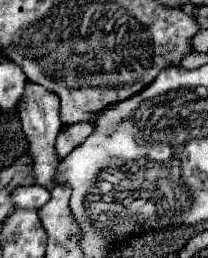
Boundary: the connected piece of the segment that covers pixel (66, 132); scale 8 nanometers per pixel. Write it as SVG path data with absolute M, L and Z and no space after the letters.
M81 122L81 124L73 124L73 126L63 128L57 138L59 156L67 156L73 150L73 146L77 148L77 144L81 144L91 134L91 130L93 130L91 122Z

